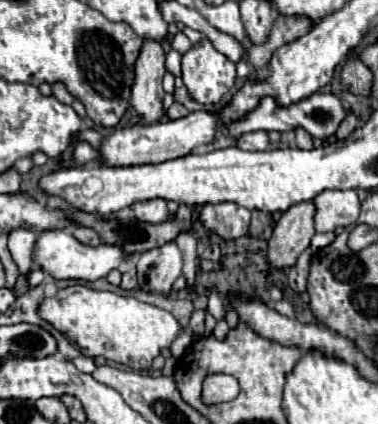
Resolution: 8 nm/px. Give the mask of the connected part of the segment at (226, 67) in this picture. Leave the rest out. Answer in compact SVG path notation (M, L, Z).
M207 38L183 54L181 70L191 98L199 104L219 104L237 78L235 62L221 54Z

